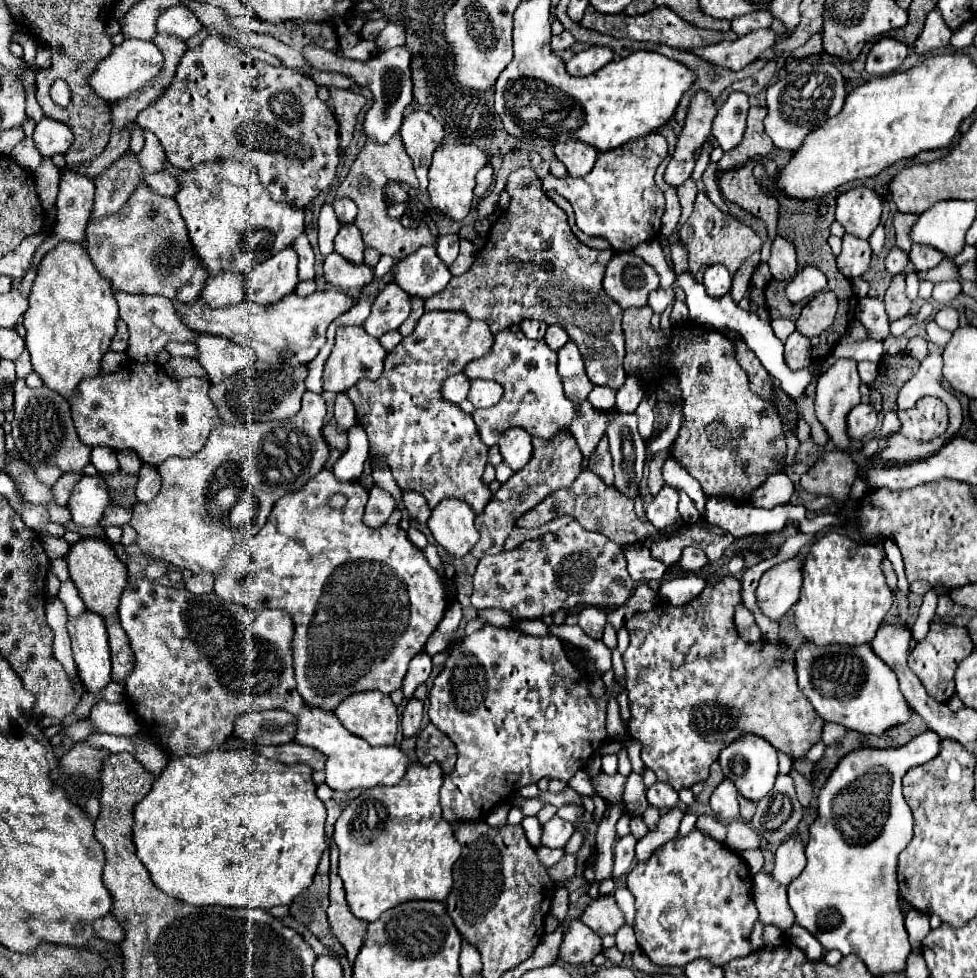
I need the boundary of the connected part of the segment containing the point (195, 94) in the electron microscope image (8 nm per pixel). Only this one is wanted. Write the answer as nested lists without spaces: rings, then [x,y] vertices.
[[[212,33],[196,49],[182,55],[174,81],[166,95],[148,105],[136,117],[140,127],[148,127],[162,143],[168,161],[178,169],[194,169],[200,163],[218,159],[238,159],[250,163],[274,201],[304,209],[336,177],[338,167],[338,123],[330,107],[318,99],[318,85],[290,67],[272,67],[256,61],[248,51],[228,45],[222,35]]]

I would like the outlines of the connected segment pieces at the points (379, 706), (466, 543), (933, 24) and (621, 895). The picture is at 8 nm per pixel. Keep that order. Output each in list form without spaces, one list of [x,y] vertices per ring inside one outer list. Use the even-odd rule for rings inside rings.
[[[364,691],[350,695],[334,711],[342,725],[370,745],[392,745],[398,733],[398,709],[390,695]]]
[[[444,499],[432,509],[428,527],[438,545],[442,545],[452,557],[464,557],[478,541],[474,527],[474,511],[460,499]]]
[[[932,11],[926,17],[924,29],[918,35],[918,39],[916,39],[912,49],[914,49],[916,55],[924,55],[924,53],[928,53],[932,49],[944,49],[944,47],[950,45],[950,37],[952,37],[952,31],[942,21],[942,15],[938,11]]]
[[[618,887],[614,891],[614,897],[616,897],[616,901],[618,901],[618,905],[626,917],[626,923],[632,925],[632,921],[634,921],[634,895],[626,887]]]

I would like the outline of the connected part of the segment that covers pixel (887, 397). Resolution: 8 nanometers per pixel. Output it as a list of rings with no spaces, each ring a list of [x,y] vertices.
[[[884,355],[880,361],[880,373],[874,383],[870,383],[870,389],[876,389],[884,403],[884,411],[894,409],[894,401],[898,397],[898,389],[916,373],[918,361],[910,355]]]

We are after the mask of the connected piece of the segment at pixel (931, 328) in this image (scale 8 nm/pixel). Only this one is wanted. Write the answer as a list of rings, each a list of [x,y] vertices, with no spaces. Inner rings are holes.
[[[928,321],[928,325],[926,325],[926,335],[928,335],[928,339],[930,339],[938,349],[942,349],[942,347],[950,341],[952,331],[938,327],[934,321]]]

